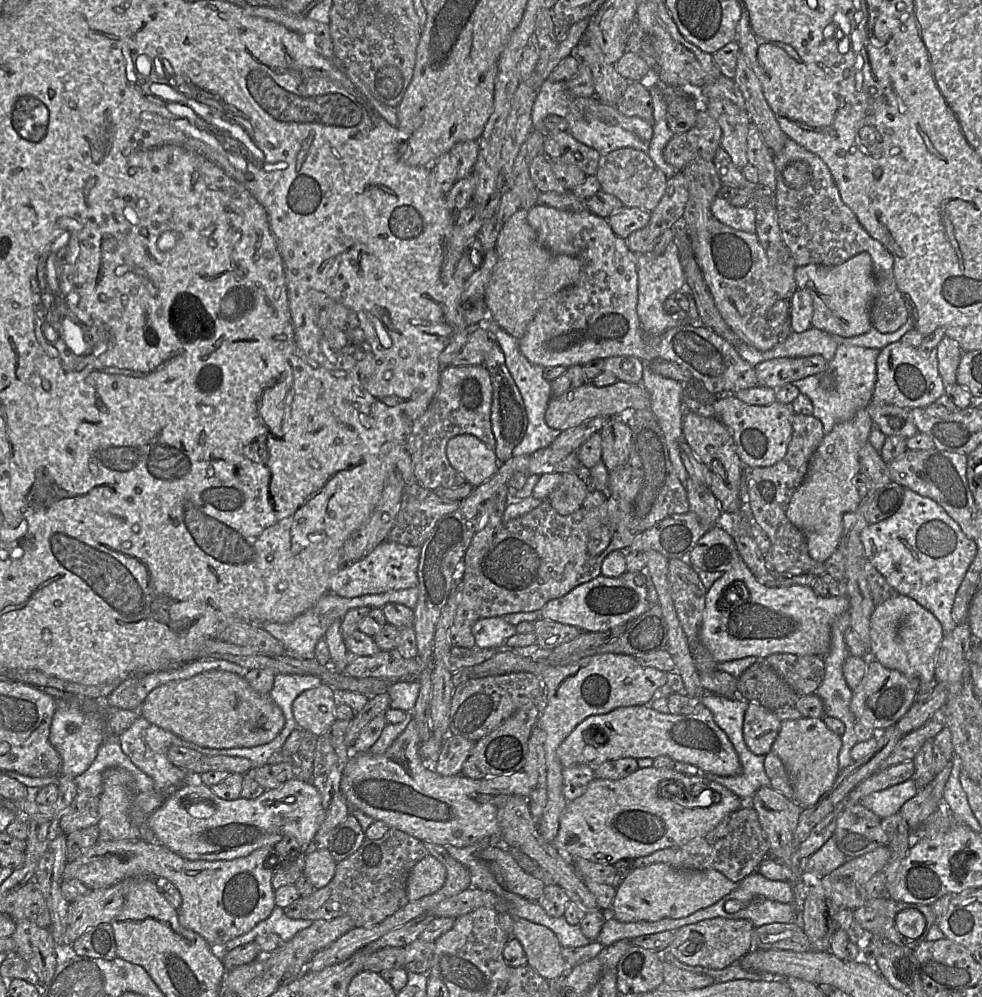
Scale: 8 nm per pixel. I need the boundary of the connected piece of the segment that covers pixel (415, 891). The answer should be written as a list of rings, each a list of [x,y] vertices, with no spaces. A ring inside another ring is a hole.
[[[428,854],[409,873],[407,879],[409,901],[415,901],[439,891],[445,883],[446,875],[445,866]]]

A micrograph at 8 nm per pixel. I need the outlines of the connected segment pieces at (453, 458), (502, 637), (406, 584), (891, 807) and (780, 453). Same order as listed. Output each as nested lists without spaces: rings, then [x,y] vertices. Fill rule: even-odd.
[[[461,434],[451,438],[446,446],[446,455],[451,466],[473,487],[478,487],[489,480],[500,465],[494,449],[488,448],[481,440],[471,434]]]
[[[500,616],[480,618],[472,627],[475,644],[479,649],[507,648],[505,646],[507,639],[516,633],[516,627]]]
[[[384,541],[361,560],[343,566],[331,578],[329,593],[354,598],[417,587],[420,554],[421,546],[406,546],[397,542]]]
[[[908,779],[897,785],[880,791],[874,791],[860,799],[860,803],[879,818],[896,814],[902,805],[913,798],[919,789],[913,779]]]
[[[732,394],[717,396],[712,405],[713,416],[730,431],[745,466],[769,467],[783,459],[793,432],[792,419],[795,412],[791,404],[775,401],[770,405],[757,406],[747,404]]]

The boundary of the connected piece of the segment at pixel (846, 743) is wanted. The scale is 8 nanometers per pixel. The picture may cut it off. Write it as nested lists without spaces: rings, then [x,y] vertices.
[[[846,611],[841,613],[834,620],[831,626],[830,651],[824,657],[824,677],[814,693],[818,697],[820,697],[824,703],[824,714],[839,719],[845,725],[845,732],[841,736],[842,746],[838,756],[840,771],[853,762],[850,756],[850,751],[853,746],[858,742],[854,732],[854,724],[856,718],[850,710],[850,702],[853,690],[848,686],[843,674],[843,663],[849,656],[849,652],[844,641],[844,634],[849,628],[850,612]]]

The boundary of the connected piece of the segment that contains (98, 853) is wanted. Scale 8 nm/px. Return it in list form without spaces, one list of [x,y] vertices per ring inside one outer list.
[[[109,768],[102,776],[103,790],[99,796],[99,821],[97,827],[100,839],[77,859],[66,862],[63,868],[63,879],[76,879],[89,889],[101,889],[114,885],[122,880],[136,877],[165,878],[178,889],[182,903],[177,911],[181,926],[202,936],[207,943],[217,950],[266,919],[276,907],[274,889],[271,880],[274,871],[266,865],[266,859],[273,854],[273,846],[265,846],[254,850],[245,857],[233,860],[188,860],[157,842],[146,842],[138,839],[138,829],[130,818],[133,798],[136,794],[133,777],[121,768]]]

